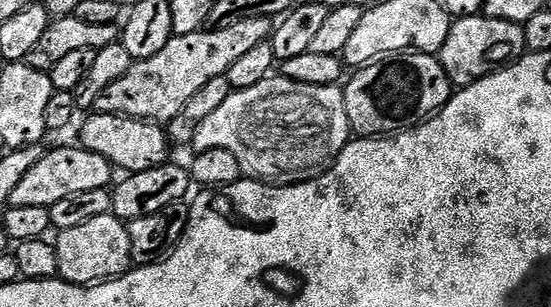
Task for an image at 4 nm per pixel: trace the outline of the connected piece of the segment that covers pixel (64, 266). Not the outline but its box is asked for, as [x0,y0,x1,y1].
[53,213,132,286]

